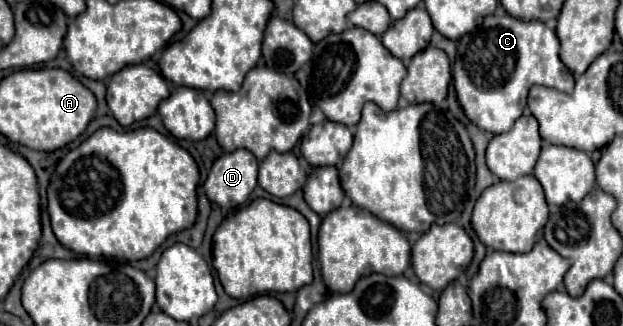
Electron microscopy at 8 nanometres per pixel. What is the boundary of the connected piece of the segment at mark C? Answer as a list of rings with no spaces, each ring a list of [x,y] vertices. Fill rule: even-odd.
[[[488,16],[482,26],[462,36],[458,42],[458,56],[452,68],[458,102],[478,128],[492,134],[504,134],[520,118],[526,106],[526,84],[542,84],[570,94],[574,76],[558,58],[558,36],[544,22],[526,22],[504,16]]]

